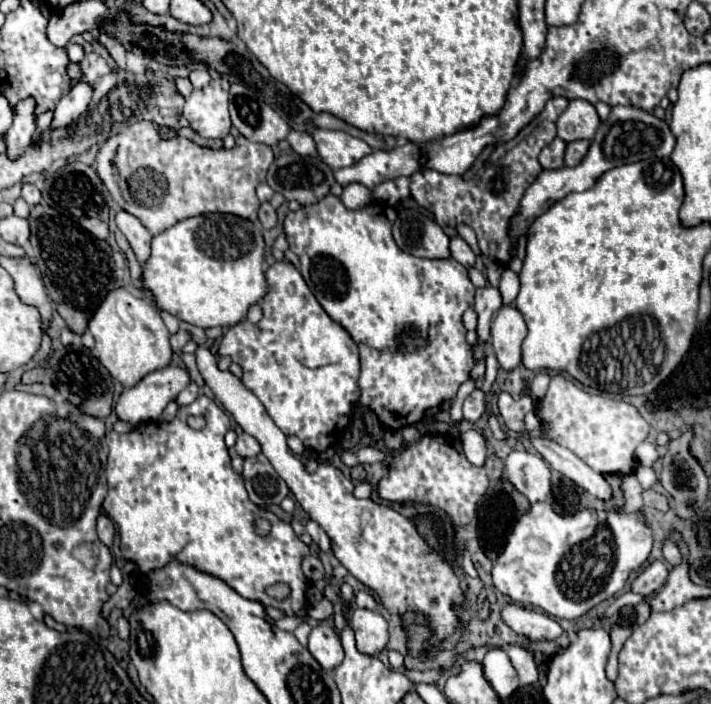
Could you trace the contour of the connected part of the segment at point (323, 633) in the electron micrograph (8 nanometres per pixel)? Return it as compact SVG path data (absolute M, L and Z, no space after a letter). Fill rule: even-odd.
M319 624L309 634L309 652L323 666L323 670L333 670L343 660L343 648L339 634L329 624Z

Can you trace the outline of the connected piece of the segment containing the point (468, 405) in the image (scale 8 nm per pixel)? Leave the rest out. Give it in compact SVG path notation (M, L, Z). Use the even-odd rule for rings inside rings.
M473 390L473 392L467 396L467 400L463 402L463 418L469 420L469 422L477 422L483 412L485 412L483 392L481 392L481 390Z

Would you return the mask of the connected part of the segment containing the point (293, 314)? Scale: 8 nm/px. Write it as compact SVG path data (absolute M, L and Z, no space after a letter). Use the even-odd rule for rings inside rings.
M275 262L267 268L265 276L269 290L261 302L263 318L257 324L241 320L229 328L221 340L219 354L231 356L231 360L243 368L243 384L263 402L267 414L285 434L295 434L307 450L323 452L343 438L343 432L353 418L353 408L361 396L357 384L359 350L349 332L321 308L293 264Z

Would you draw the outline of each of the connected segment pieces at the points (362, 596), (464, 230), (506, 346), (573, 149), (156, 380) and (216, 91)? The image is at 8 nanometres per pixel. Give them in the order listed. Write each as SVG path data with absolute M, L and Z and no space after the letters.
M355 592L355 606L357 608L369 608L369 610L377 610L377 602L375 602L375 598L371 596L371 594L367 594L367 592Z
M463 224L463 226L457 226L457 232L459 232L459 236L461 236L465 242L471 244L471 248L473 248L475 255L480 256L481 251L477 244L477 240L475 240L475 232L473 232L469 226L465 226L465 224Z
M509 304L501 306L491 322L491 344L503 370L513 370L521 364L521 344L527 336L527 326L521 312Z
M589 140L569 142L567 150L565 150L565 166L577 166L581 162L581 158L585 156L587 148L589 148Z
M169 364L147 374L137 386L127 388L115 404L115 414L119 416L119 420L133 426L139 426L141 422L153 422L159 418L167 402L175 400L187 384L187 370Z
M217 78L203 89L194 89L182 108L182 115L191 122L195 132L203 132L203 138L225 138L231 128L227 110L229 82Z

